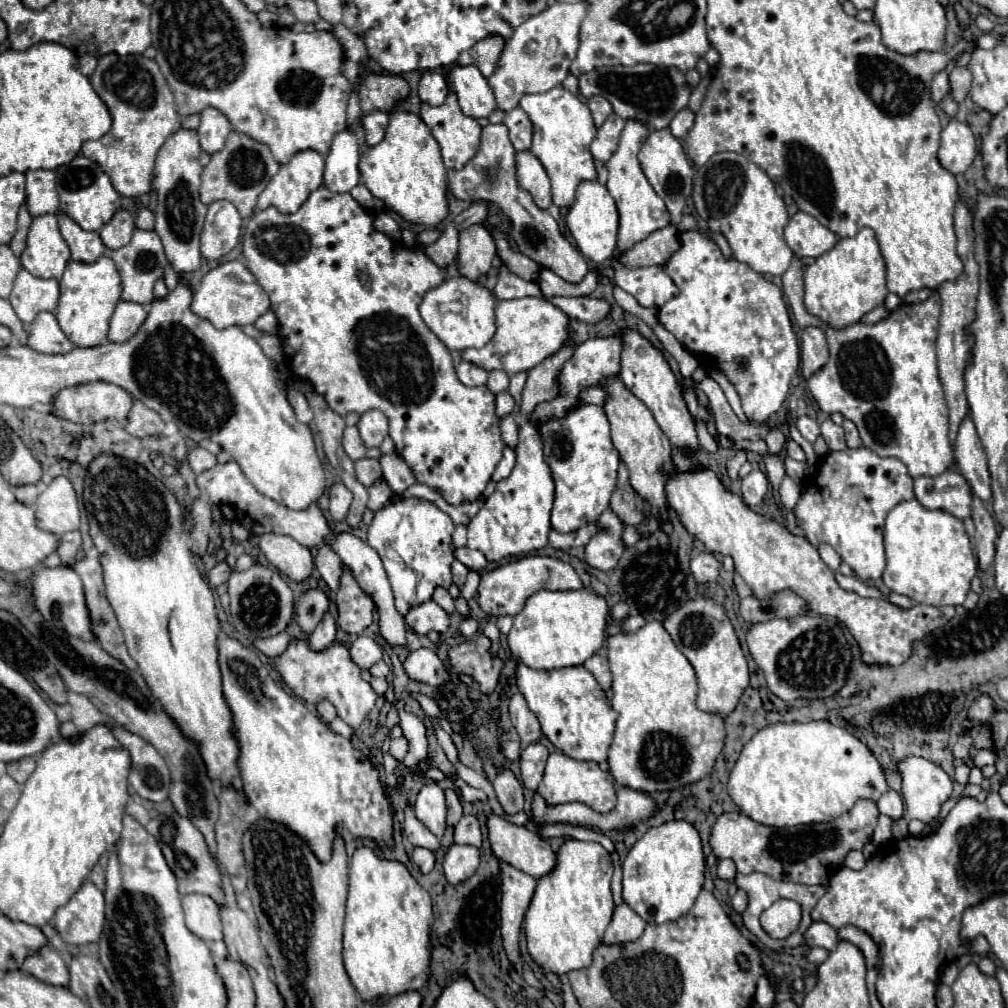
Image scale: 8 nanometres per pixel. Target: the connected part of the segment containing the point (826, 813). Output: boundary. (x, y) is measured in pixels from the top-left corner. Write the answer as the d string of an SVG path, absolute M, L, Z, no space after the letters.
M827 720L809 724L771 724L759 730L743 748L729 776L729 796L743 814L765 826L785 828L799 824L829 822L847 814L859 798L877 802L889 790L885 772L871 750L845 728L833 726Z

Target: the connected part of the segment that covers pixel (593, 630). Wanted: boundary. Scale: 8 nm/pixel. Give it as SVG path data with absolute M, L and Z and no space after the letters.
M589 586L569 592L539 590L513 618L513 628L507 636L509 650L517 660L535 670L579 666L603 646L607 614L605 598L597 596Z

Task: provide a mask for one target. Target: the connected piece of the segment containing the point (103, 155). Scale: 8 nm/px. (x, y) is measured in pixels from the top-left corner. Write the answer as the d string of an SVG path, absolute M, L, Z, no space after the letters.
M107 54L99 58L97 70L91 76L91 84L107 104L113 126L101 140L83 144L81 154L89 160L95 160L103 168L103 172L111 176L111 184L115 184L115 190L121 196L135 198L147 194L151 190L149 182L157 150L181 126L173 104L173 94L163 82L163 74L157 62L145 56Z

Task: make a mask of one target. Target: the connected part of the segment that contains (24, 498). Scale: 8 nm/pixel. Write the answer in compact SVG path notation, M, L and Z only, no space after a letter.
M35 484L17 486L17 488L13 488L13 492L15 492L17 500L23 502L23 504L27 504L27 506L31 506L31 504L37 500L37 496L39 496L39 488L37 488Z

